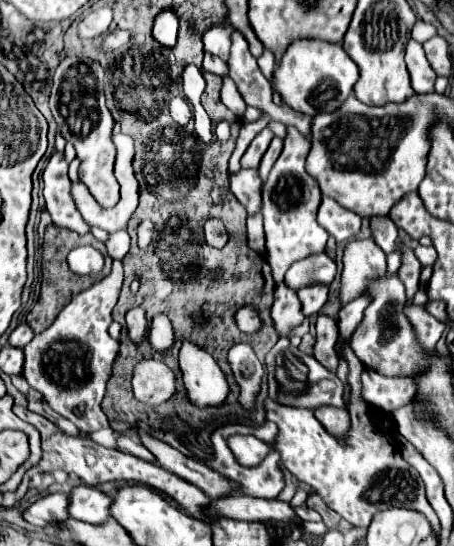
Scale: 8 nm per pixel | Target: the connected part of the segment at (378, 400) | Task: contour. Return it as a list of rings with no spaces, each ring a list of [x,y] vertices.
[[[363,365],[361,385],[363,385],[363,399],[373,407],[383,409],[383,413],[391,413],[401,405],[407,405],[417,391],[415,375],[386,377],[367,365]]]

